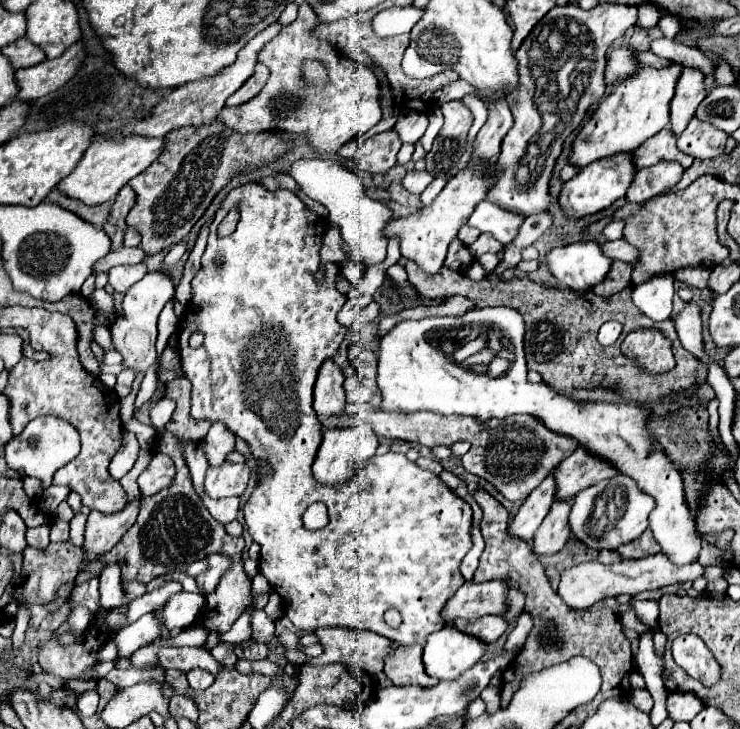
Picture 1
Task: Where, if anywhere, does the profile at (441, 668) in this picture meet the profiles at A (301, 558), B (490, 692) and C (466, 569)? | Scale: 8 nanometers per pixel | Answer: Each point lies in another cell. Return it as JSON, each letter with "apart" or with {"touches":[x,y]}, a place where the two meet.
{"A":{"touches":[432,632]},"B":"apart","C":"apart"}

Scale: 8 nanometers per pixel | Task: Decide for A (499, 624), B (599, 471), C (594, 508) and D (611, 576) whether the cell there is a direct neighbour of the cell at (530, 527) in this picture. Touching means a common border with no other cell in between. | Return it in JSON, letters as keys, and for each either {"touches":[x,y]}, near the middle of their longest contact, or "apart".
{"A":"apart","B":{"touches":[554,486]},"C":"apart","D":"apart"}

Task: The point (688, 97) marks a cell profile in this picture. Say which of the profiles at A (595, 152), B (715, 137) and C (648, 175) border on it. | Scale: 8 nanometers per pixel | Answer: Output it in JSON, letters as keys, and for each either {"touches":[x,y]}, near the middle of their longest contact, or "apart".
{"A":{"touches":[672,97]},"B":{"touches":[685,127]},"C":"apart"}

